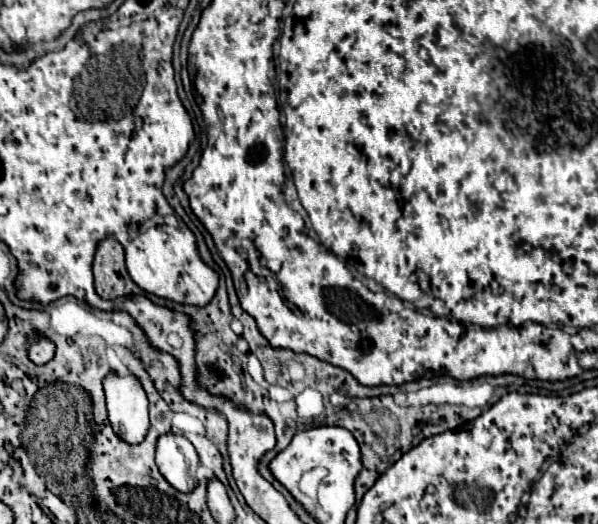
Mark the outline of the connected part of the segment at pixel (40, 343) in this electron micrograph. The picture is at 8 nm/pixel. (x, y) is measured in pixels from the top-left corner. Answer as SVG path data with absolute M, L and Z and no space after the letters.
M41 335L41 337L35 337L35 339L29 343L27 353L29 353L29 359L31 359L33 363L43 365L43 363L47 363L47 361L53 359L53 355L55 355L55 345L53 345L51 339L47 339L47 337Z

